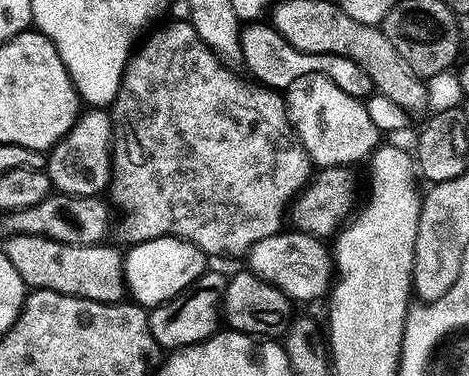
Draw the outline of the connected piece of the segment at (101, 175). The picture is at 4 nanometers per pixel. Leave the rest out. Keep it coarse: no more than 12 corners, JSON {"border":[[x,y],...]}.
{"border":[[79,114],[47,154],[51,186],[103,194],[113,175],[113,116]]}

